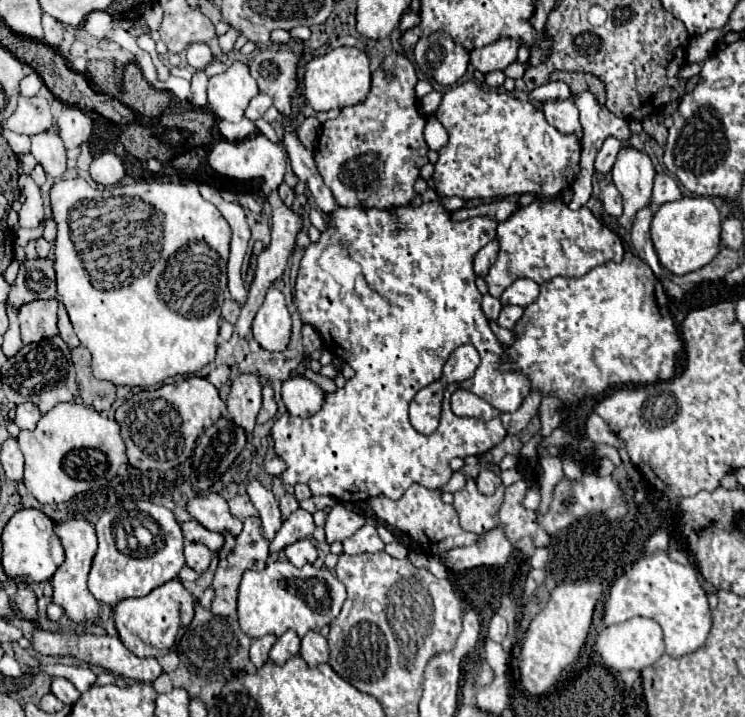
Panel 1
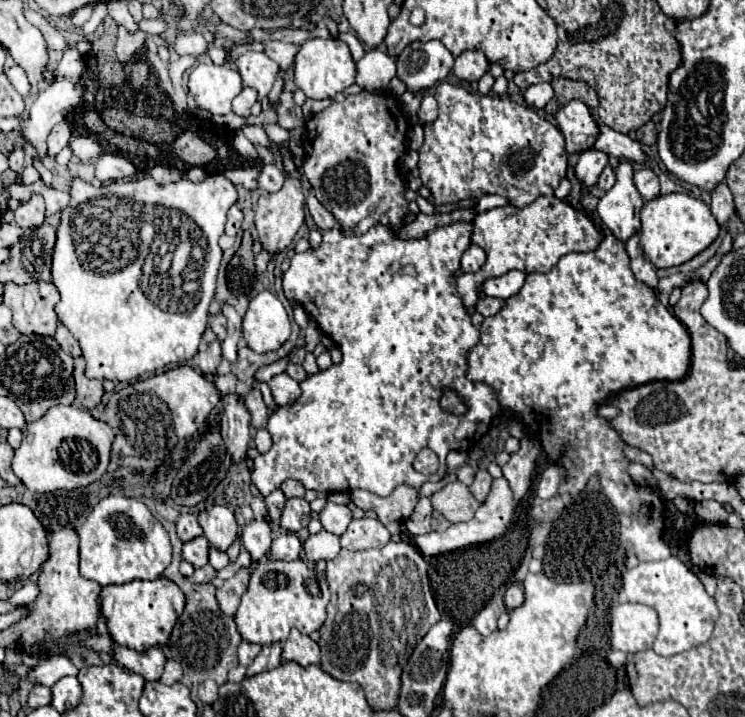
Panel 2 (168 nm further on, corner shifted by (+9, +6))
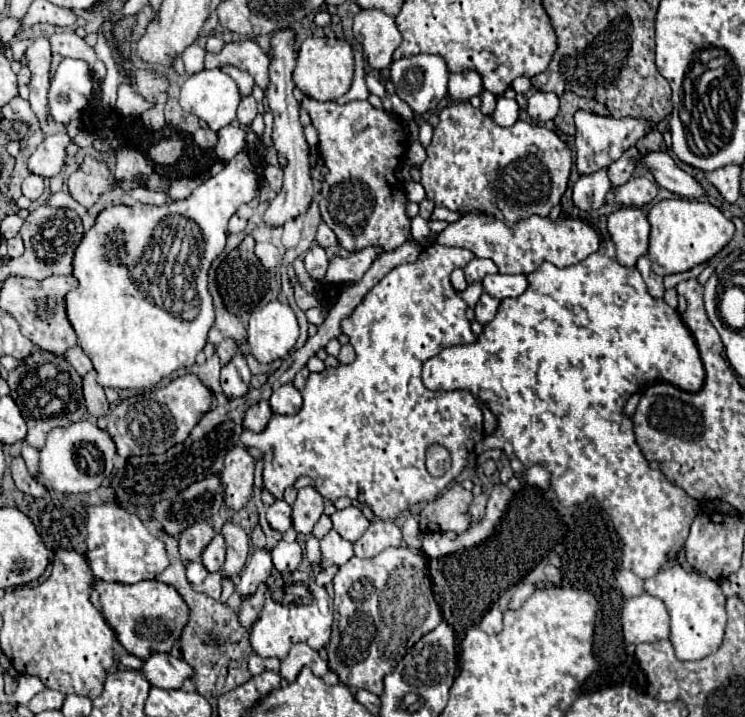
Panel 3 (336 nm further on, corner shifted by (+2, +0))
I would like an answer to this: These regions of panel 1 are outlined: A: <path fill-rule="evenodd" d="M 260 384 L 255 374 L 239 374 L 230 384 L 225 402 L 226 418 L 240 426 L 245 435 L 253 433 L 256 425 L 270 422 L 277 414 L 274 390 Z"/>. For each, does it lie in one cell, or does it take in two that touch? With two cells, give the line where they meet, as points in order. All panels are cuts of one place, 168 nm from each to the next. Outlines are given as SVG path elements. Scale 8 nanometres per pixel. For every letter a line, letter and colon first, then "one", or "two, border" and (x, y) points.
A: two, border (262, 385), (261, 406), (255, 420), (256, 424)

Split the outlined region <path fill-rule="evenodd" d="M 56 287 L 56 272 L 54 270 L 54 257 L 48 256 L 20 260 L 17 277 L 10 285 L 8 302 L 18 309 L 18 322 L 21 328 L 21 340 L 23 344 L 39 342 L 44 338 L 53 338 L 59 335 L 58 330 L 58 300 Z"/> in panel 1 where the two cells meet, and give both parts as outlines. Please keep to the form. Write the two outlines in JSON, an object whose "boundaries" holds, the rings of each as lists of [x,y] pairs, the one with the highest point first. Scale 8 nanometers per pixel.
{"boundaries":[[[[54,257],[20,260],[17,277],[10,285],[8,302],[18,309],[33,300],[57,298]]],[[[49,298],[33,300],[33,302],[27,302],[18,308],[20,335],[24,345],[59,335],[59,305],[58,298]]]]}

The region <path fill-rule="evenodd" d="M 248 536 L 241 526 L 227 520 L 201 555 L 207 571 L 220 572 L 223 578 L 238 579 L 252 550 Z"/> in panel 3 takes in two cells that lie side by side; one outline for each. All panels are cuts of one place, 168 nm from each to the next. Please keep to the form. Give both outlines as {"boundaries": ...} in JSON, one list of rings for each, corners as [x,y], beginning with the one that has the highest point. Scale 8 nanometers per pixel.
{"boundaries":[[[[232,520],[226,521],[220,533],[226,538],[227,545],[226,559],[221,566],[220,574],[223,578],[236,580],[244,570],[252,550],[249,534]]],[[[217,533],[201,555],[202,564],[210,573],[220,572],[226,559],[226,538]]]]}

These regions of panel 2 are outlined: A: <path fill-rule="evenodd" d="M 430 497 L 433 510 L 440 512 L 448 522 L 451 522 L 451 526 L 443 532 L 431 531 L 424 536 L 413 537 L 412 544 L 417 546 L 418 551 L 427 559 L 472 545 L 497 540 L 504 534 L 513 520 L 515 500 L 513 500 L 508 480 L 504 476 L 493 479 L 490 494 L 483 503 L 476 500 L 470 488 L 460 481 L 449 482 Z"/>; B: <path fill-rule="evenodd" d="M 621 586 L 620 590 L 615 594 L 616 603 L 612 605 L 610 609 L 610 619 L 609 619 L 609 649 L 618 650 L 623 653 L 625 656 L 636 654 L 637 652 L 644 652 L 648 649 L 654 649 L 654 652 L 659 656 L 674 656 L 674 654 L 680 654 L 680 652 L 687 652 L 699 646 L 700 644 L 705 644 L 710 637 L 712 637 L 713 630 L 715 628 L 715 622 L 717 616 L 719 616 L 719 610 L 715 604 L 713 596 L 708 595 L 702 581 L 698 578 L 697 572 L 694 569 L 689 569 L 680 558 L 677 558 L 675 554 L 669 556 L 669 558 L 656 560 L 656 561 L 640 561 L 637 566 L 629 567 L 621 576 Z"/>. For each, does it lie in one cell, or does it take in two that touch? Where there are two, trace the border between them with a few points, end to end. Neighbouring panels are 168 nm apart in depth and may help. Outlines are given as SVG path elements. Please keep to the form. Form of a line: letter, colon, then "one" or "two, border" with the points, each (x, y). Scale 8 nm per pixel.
A: two, border (482, 503), (470, 519), (451, 523)
B: two, border (616, 602), (641, 603), (655, 611), (658, 630), (652, 643), (653, 648)

